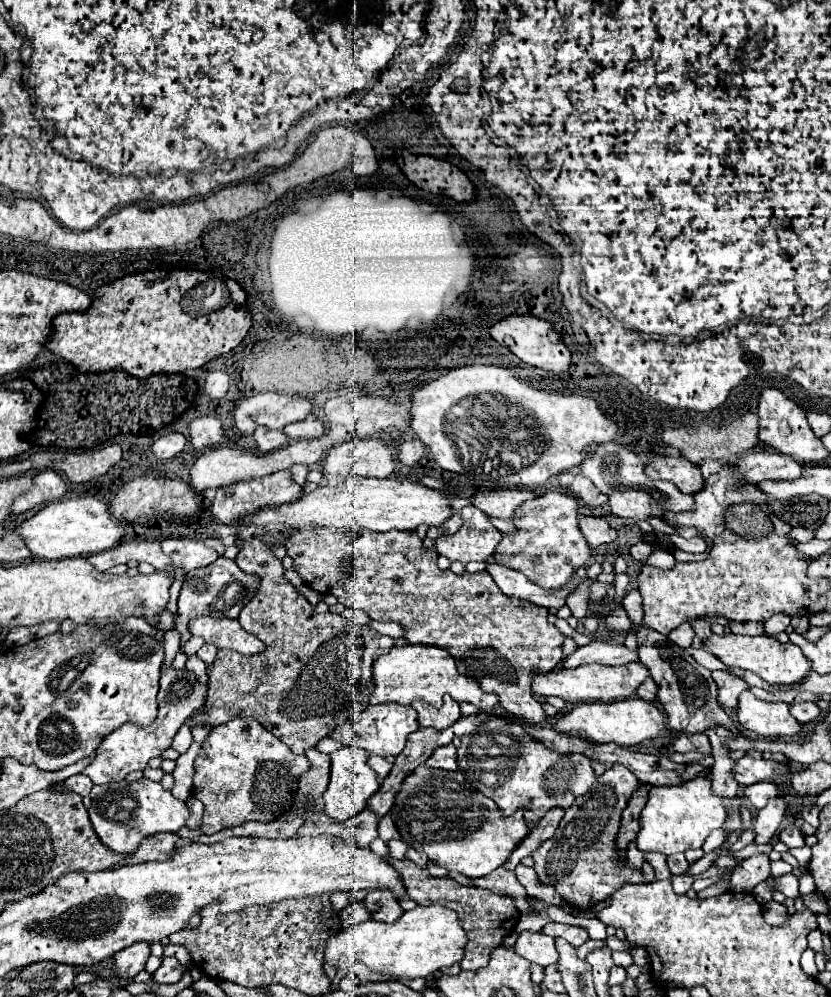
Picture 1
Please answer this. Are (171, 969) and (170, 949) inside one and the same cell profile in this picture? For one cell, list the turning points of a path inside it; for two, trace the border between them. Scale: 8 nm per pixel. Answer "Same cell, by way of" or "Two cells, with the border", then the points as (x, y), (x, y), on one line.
Two cells, with the border (163, 957), (175, 957), (176, 959), (178, 959), (179, 963), (181, 963), (183, 967), (187, 967), (188, 970)

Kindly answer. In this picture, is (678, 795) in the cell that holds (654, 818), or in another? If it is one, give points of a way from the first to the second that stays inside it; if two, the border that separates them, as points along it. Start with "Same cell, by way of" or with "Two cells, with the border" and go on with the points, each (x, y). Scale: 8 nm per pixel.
Same cell, by way of (665, 824)

